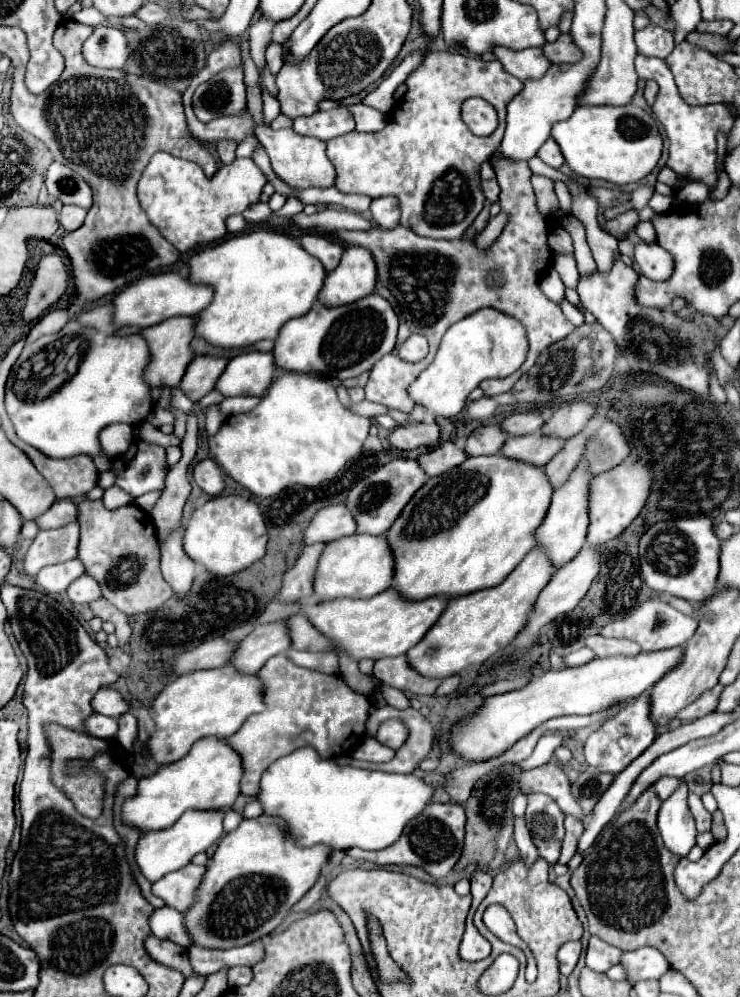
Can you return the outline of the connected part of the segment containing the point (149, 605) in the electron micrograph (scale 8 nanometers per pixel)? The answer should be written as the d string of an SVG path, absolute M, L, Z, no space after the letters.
M85 499L79 503L79 559L87 573L103 585L103 597L111 601L121 613L137 615L163 605L173 593L159 573L159 547L151 515L135 505L119 509L105 509L103 501Z

